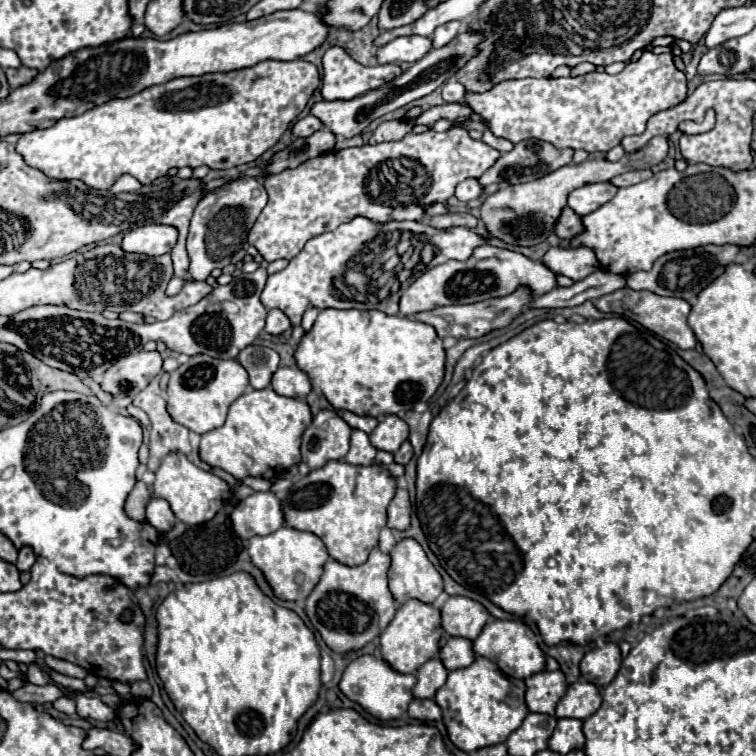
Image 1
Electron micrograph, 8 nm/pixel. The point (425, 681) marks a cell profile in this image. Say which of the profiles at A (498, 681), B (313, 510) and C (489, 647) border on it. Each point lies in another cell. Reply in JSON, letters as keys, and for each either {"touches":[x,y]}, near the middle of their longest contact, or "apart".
{"A":{"touches":[442,685]},"B":"apart","C":"apart"}

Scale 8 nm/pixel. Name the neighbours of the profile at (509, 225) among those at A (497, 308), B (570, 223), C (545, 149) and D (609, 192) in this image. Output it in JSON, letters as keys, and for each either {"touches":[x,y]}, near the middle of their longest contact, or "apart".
{"A":"apart","B":{"touches":[557,218]},"C":{"touches":[539,177]},"D":{"touches":[584,185]}}

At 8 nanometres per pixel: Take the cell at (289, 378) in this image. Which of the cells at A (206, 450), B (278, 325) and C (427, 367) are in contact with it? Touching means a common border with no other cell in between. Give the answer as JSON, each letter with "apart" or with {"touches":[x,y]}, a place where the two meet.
{"A":{"touches":[285,395]},"B":"apart","C":{"touches":[306,374]}}

